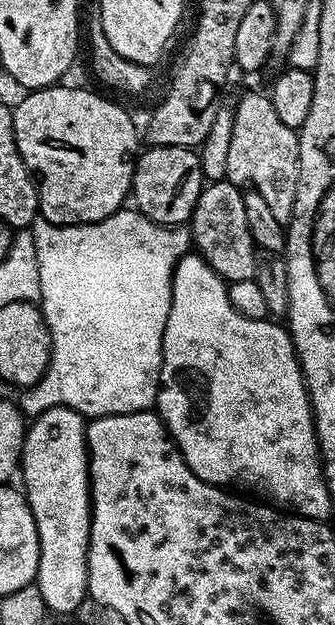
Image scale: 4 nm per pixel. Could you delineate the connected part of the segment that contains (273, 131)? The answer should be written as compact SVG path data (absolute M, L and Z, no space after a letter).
M249 91L242 97L238 105L235 105L235 113L237 116L238 137L235 146L229 148L227 156L227 165L230 169L237 167L237 159L239 150L241 159L246 166L248 177L253 181L252 186L257 194L263 197L263 201L267 201L267 205L271 209L271 214L275 216L275 221L279 221L282 225L288 224L293 218L293 206L295 205L295 193L297 192L297 182L299 181L299 135L294 128L283 125L283 121L279 121L279 116L275 113L275 105L269 100L268 94L260 95L257 91Z

